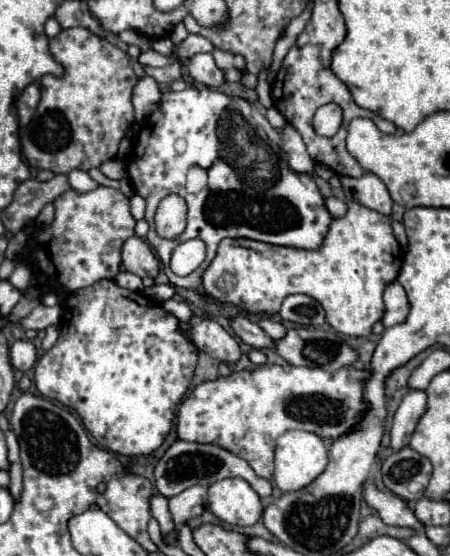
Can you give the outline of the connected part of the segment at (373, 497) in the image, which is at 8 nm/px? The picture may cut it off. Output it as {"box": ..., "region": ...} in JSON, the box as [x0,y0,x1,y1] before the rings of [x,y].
{"box":[363,480,423,530],"region":[[[365,480],[365,484],[363,484],[363,498],[365,498],[369,508],[377,510],[379,518],[385,524],[409,526],[409,528],[415,528],[415,530],[423,528],[423,524],[415,518],[415,514],[409,510],[405,500],[401,500],[393,492],[379,490],[371,480]]]}

